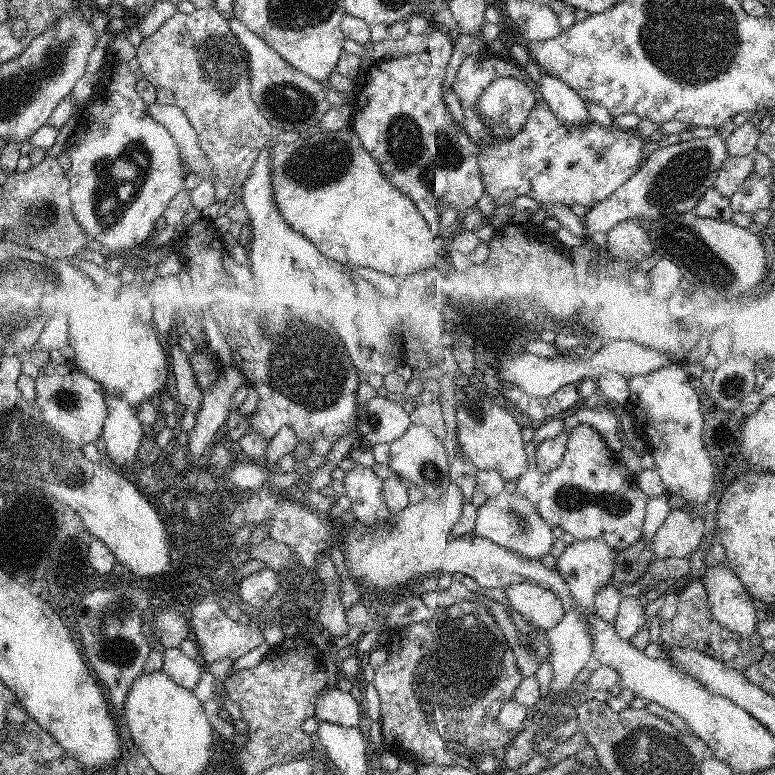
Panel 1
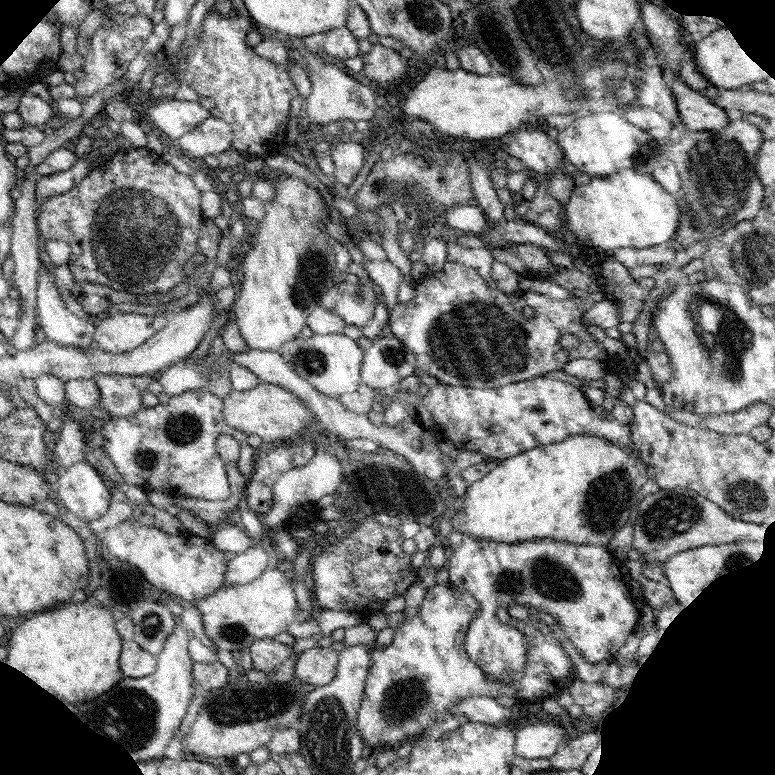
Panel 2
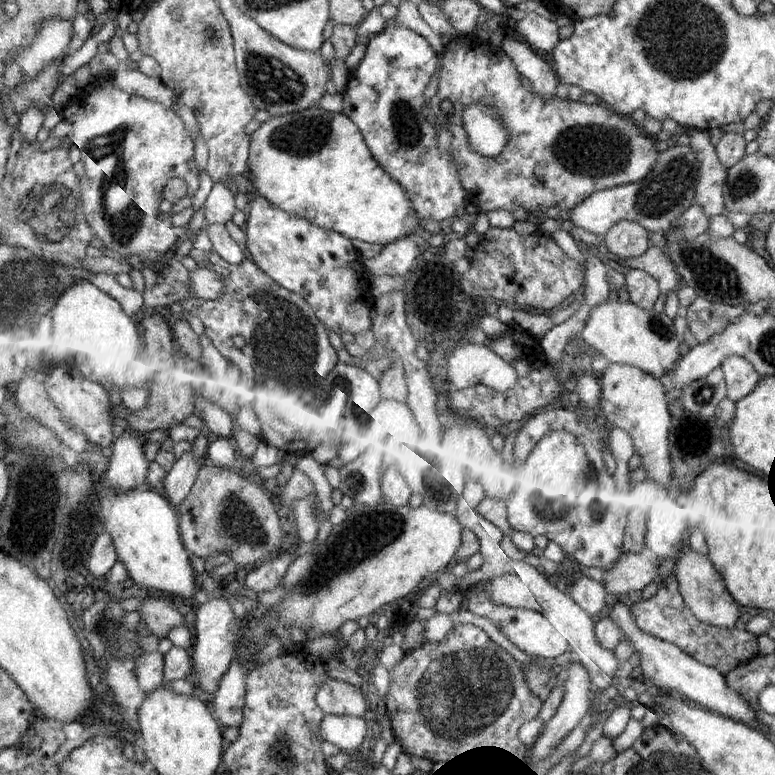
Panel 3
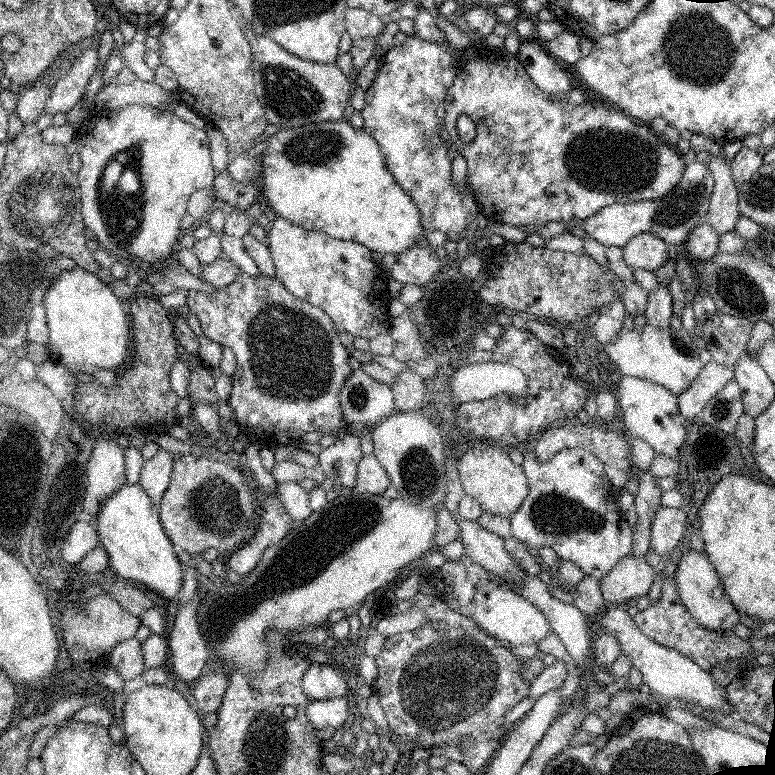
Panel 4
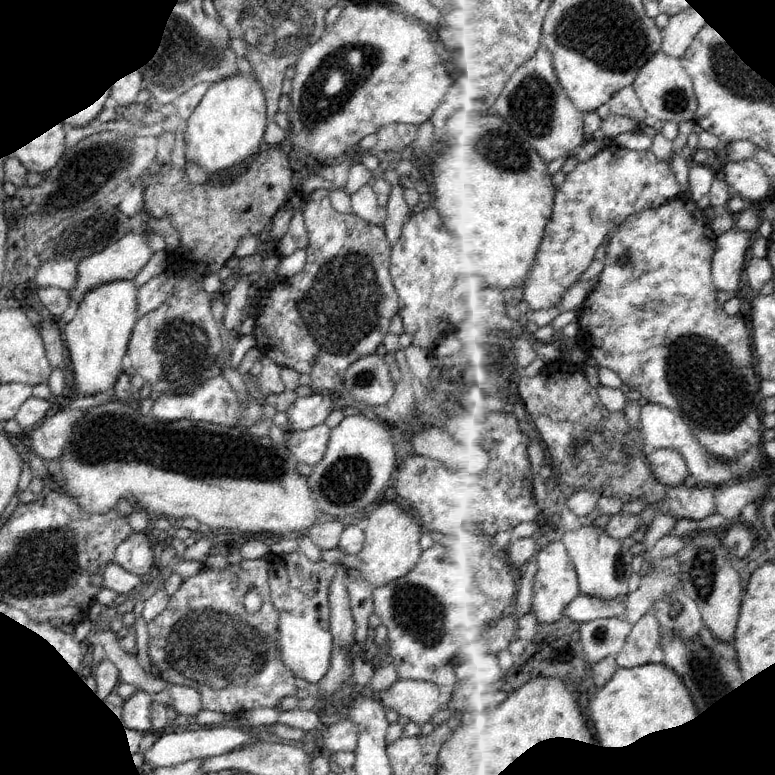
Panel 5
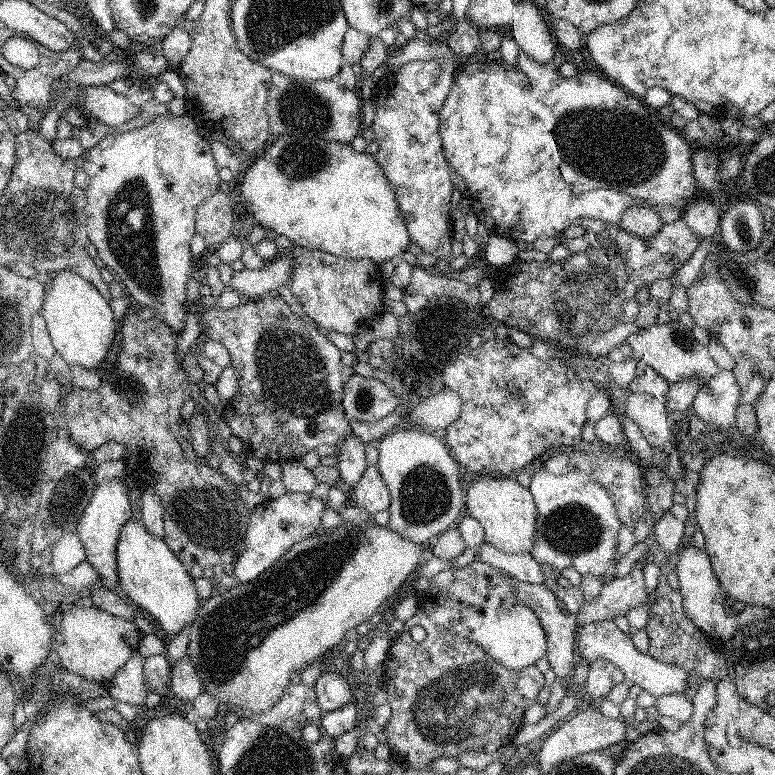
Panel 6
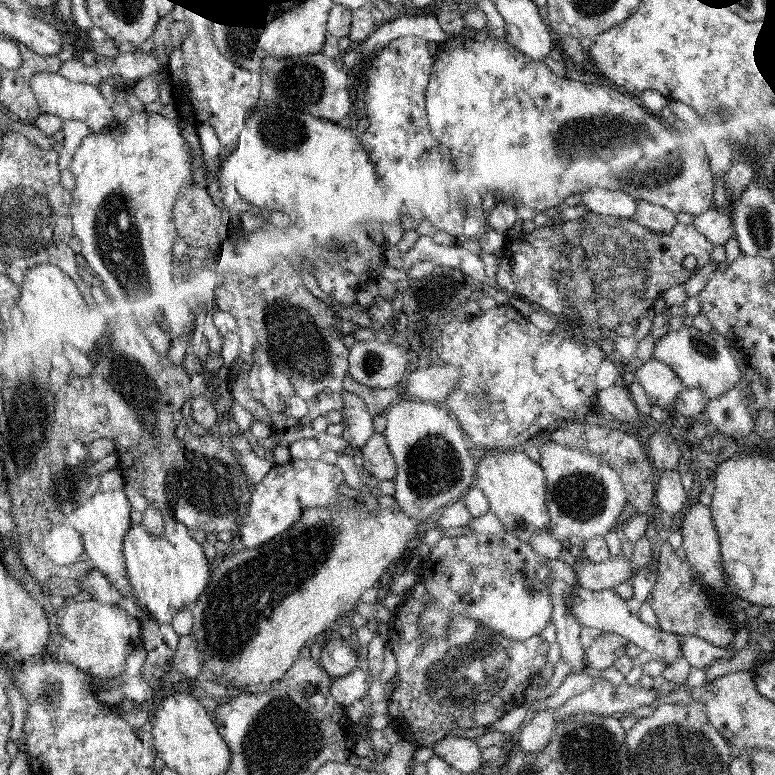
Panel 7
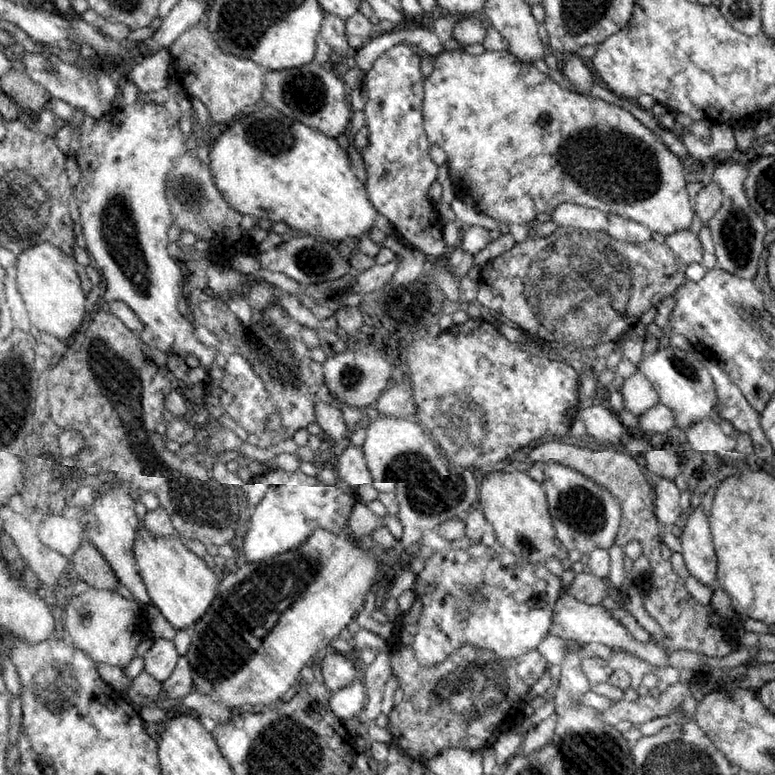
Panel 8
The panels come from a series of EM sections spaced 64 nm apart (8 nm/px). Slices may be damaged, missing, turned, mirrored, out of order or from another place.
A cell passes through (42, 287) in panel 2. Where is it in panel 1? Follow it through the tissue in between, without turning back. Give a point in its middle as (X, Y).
(587, 566)

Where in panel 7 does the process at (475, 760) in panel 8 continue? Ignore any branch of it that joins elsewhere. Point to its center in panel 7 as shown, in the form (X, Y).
(463, 753)

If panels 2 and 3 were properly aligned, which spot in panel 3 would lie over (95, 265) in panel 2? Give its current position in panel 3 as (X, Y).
(511, 699)

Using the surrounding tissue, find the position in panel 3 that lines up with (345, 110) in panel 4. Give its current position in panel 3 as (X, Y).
(327, 97)

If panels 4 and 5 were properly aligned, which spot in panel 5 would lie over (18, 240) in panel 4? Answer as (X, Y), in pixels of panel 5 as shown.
(238, 28)

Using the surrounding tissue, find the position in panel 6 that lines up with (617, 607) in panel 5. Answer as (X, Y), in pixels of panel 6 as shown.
(707, 365)

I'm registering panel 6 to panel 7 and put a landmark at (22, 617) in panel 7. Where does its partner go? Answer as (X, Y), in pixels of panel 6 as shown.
(20, 623)

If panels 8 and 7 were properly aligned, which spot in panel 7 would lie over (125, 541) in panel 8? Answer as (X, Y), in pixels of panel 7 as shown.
(120, 551)

